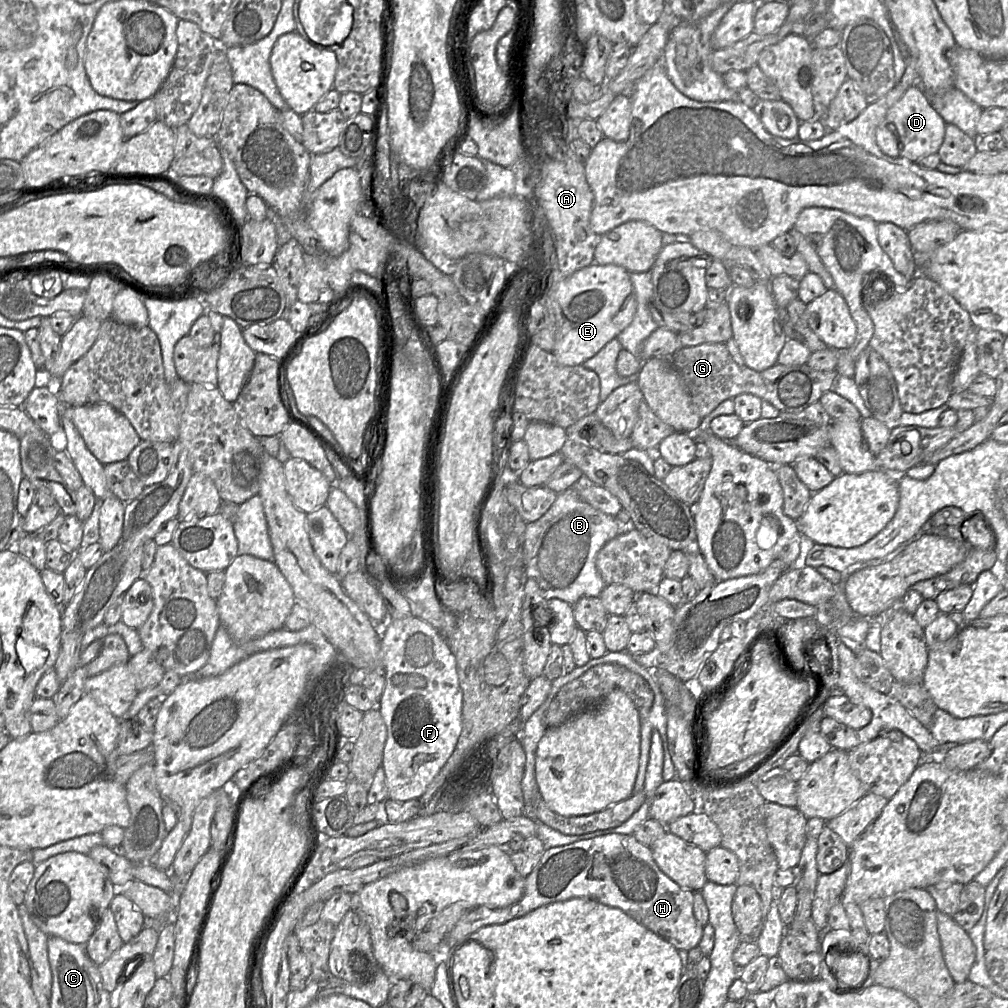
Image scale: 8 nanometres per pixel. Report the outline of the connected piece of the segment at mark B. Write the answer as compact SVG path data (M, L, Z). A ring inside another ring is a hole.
M569 488L561 493L558 493L554 503L540 519L535 522L527 523L524 533L524 567L526 574L528 578L533 578L538 583L540 594L546 600L558 598L573 606L582 597L598 597L601 591L606 586L606 583L603 581L596 567L597 553L608 541L620 534L626 534L632 531L633 529L635 529L635 525L632 519L630 519L626 523L622 523L617 519L617 516L613 517L593 508L590 504L586 503L579 497L578 493L574 488Z

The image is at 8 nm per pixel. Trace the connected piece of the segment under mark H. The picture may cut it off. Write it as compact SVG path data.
M612 833L545 849L537 865L525 878L524 893L518 901L506 907L478 906L468 910L446 936L446 940L450 945L457 945L484 926L503 924L549 903L581 897L617 907L664 938L677 950L689 951L699 945L704 927L694 916L693 894L694 891L680 887L660 870L650 847L638 842L633 835Z

